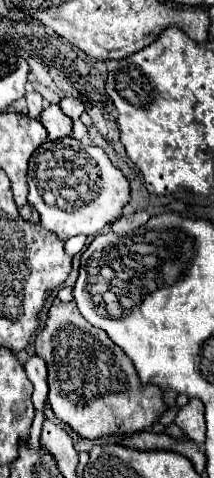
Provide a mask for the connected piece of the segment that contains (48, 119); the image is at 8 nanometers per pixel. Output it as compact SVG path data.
M48 104L48 106L42 110L40 122L44 124L50 140L58 140L58 138L72 136L72 120L70 120L70 118L60 110L60 106L56 106L56 104Z

